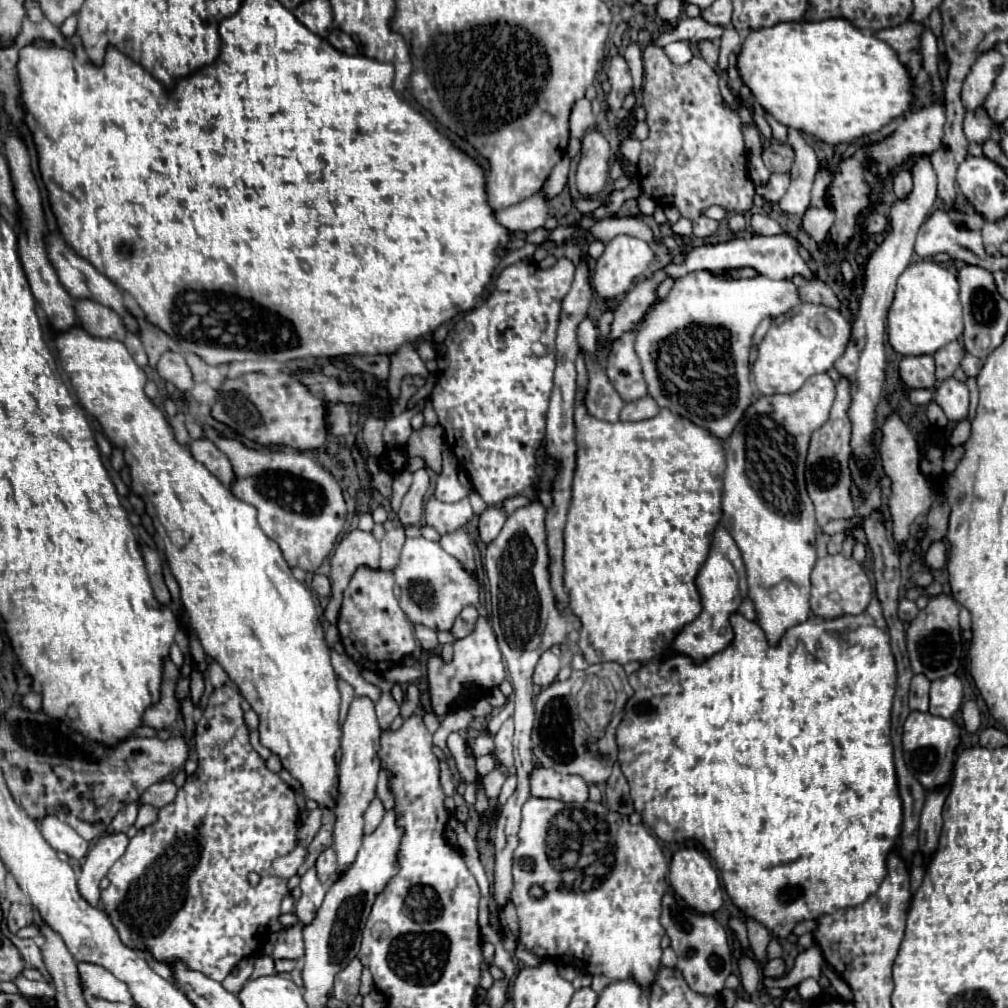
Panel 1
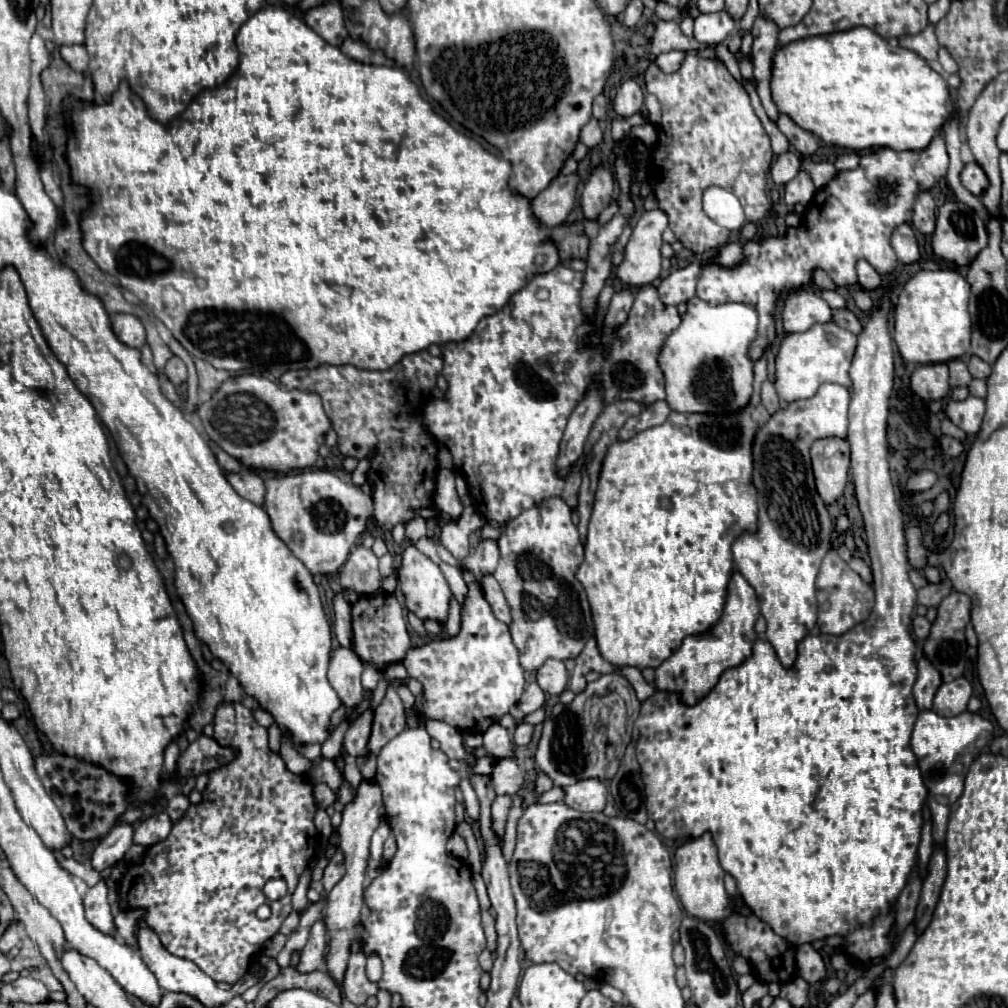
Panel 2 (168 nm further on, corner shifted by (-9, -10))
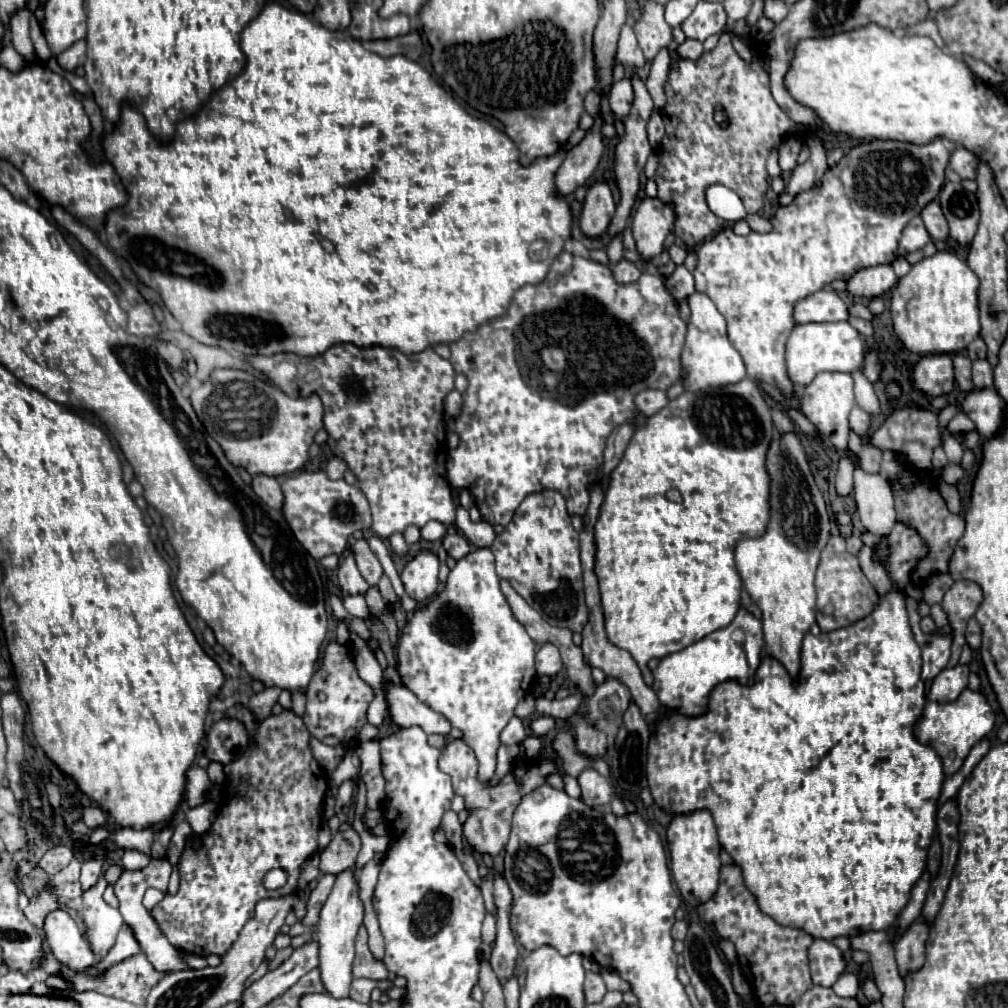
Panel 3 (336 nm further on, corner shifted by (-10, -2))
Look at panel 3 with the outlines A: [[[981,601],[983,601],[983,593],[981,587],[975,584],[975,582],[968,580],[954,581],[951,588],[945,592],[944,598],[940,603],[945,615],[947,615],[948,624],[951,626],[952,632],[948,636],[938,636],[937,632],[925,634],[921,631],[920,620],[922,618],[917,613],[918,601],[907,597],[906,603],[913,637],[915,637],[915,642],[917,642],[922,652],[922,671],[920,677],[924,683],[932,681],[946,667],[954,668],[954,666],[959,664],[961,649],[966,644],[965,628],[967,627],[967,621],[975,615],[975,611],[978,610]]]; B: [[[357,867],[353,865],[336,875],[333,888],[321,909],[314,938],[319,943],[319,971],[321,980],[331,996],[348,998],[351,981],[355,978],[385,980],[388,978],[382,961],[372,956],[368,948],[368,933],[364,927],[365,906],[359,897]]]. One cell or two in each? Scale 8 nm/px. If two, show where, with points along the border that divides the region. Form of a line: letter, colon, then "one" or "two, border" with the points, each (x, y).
A: two, border (950, 635), (951, 644), (948, 666)
B: two, border (363, 925), (357, 930), (355, 937), (355, 949), (351, 965), (351, 974), (354, 977)

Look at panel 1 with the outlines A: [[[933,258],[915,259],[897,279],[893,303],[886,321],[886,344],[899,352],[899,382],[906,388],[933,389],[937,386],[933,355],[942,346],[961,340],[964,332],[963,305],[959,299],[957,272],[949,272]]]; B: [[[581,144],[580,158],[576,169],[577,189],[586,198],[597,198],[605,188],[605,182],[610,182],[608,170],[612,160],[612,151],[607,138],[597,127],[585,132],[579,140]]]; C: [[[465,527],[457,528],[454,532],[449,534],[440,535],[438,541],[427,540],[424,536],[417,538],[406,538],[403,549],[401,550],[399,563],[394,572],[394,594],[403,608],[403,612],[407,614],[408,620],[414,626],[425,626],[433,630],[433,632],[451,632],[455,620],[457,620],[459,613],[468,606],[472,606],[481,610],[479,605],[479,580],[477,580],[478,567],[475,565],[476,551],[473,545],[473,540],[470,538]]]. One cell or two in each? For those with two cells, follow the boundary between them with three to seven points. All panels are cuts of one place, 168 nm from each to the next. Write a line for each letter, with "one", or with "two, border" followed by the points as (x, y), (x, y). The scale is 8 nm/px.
A: two, border (932, 355), (918, 354), (901, 357)
B: one
C: two, border (438, 540), (438, 543), (446, 552), (454, 556), (466, 568), (476, 571)

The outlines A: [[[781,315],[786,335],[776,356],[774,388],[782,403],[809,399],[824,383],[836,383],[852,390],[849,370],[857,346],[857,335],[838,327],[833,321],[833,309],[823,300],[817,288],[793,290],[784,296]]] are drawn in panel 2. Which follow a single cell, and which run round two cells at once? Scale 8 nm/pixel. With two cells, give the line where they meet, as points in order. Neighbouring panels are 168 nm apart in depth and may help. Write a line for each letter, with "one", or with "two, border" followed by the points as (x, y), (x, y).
A: two, border (832, 321), (814, 323), (804, 331), (786, 333)

